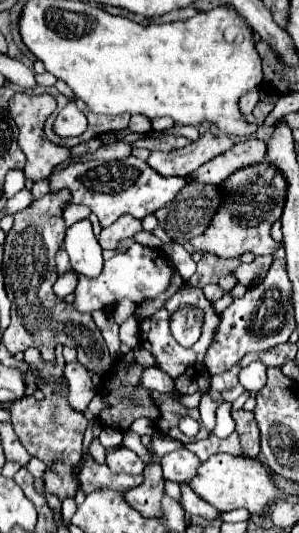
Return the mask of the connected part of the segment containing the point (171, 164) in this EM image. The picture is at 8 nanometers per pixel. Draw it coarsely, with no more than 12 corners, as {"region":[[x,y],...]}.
{"region":[[201,135],[177,151],[153,151],[147,163],[187,177],[235,145],[227,135]]}

